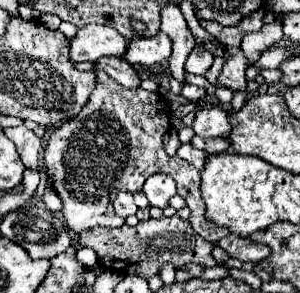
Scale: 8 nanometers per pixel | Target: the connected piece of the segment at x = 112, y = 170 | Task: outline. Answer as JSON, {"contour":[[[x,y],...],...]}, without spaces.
{"contour":[[[96,71],[96,87],[82,111],[54,129],[46,147],[46,169],[54,191],[64,203],[64,219],[74,233],[82,233],[88,227],[120,227],[124,223],[112,209],[112,201],[118,191],[140,191],[144,181],[154,173],[170,175],[178,185],[178,195],[184,197],[190,213],[192,229],[206,241],[218,243],[230,235],[204,217],[200,197],[200,171],[178,155],[166,155],[162,147],[162,135],[170,129],[170,113],[160,93],[144,89],[126,89],[110,79],[104,71]]]}

